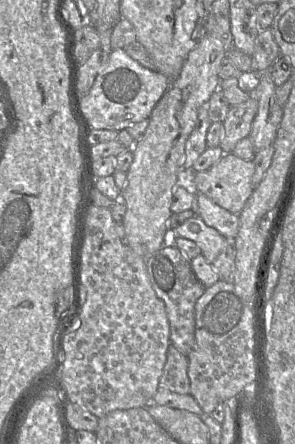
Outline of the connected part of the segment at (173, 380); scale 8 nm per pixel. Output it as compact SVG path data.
M173 344L167 350L167 359L159 380L159 387L164 387L179 394L190 393L190 380L187 373L188 357Z

